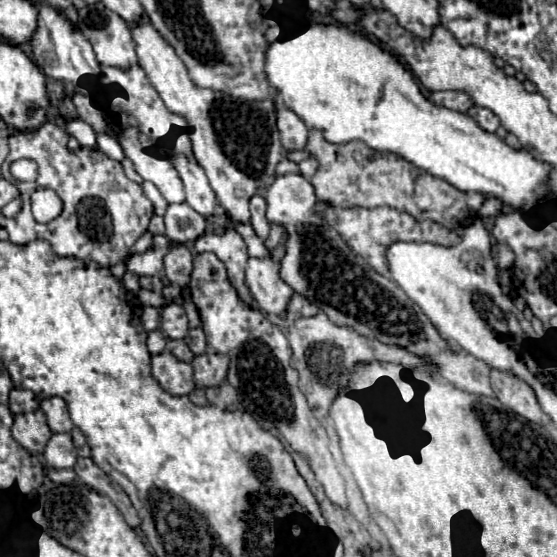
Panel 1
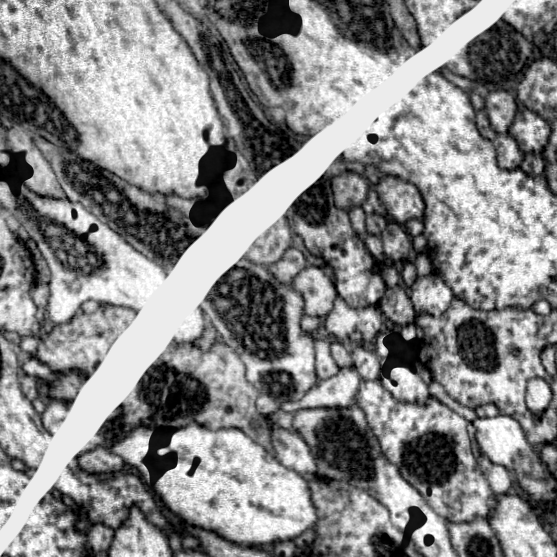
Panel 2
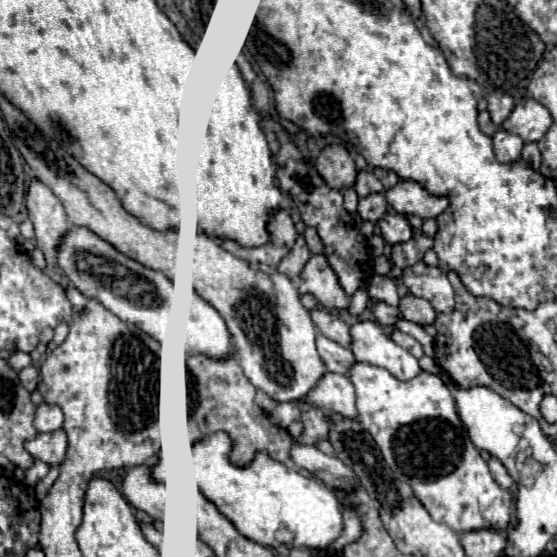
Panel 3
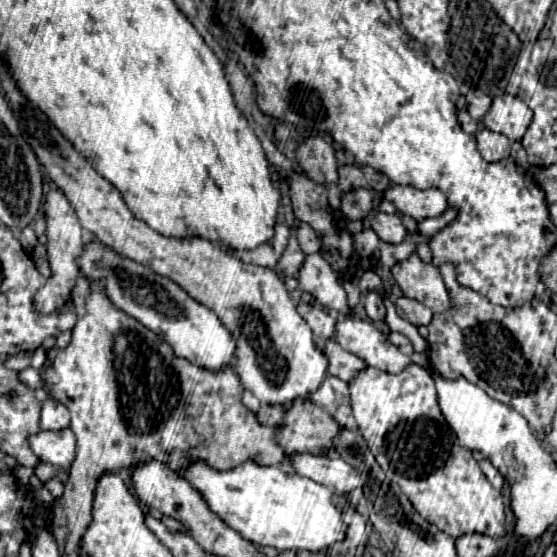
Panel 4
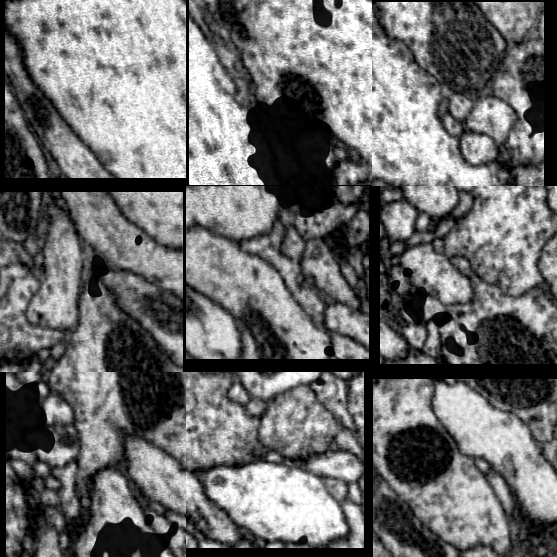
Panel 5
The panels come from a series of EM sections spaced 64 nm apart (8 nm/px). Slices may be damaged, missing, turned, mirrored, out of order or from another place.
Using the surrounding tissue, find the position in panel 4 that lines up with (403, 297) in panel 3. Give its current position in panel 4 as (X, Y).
(394, 296)

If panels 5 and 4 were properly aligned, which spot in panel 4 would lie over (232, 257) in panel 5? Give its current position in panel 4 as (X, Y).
(235, 270)

